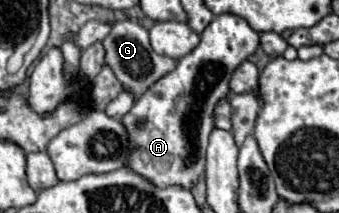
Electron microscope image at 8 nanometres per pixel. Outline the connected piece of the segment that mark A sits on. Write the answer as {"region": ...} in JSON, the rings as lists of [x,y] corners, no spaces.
{"region":[[[215,16],[213,22],[203,30],[199,46],[183,56],[175,72],[153,84],[153,88],[149,88],[149,92],[145,92],[145,96],[141,96],[141,100],[137,100],[137,104],[133,104],[133,108],[123,116],[121,122],[129,132],[129,140],[137,144],[137,152],[133,152],[133,160],[129,160],[129,168],[133,168],[137,174],[145,176],[159,188],[173,184],[191,188],[205,170],[205,150],[209,134],[213,130],[213,106],[217,100],[229,94],[229,76],[233,74],[233,68],[247,60],[259,48],[259,44],[259,34],[241,16]]]}

